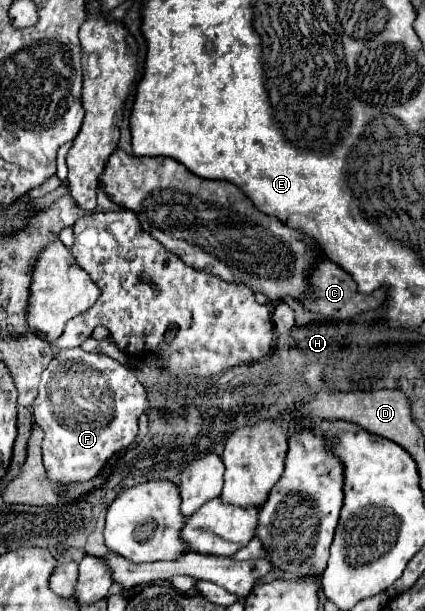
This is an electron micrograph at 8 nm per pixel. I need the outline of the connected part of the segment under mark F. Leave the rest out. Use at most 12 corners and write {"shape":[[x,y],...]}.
{"shape":[[81,348],[41,376],[33,420],[55,484],[137,438],[145,388]]}

